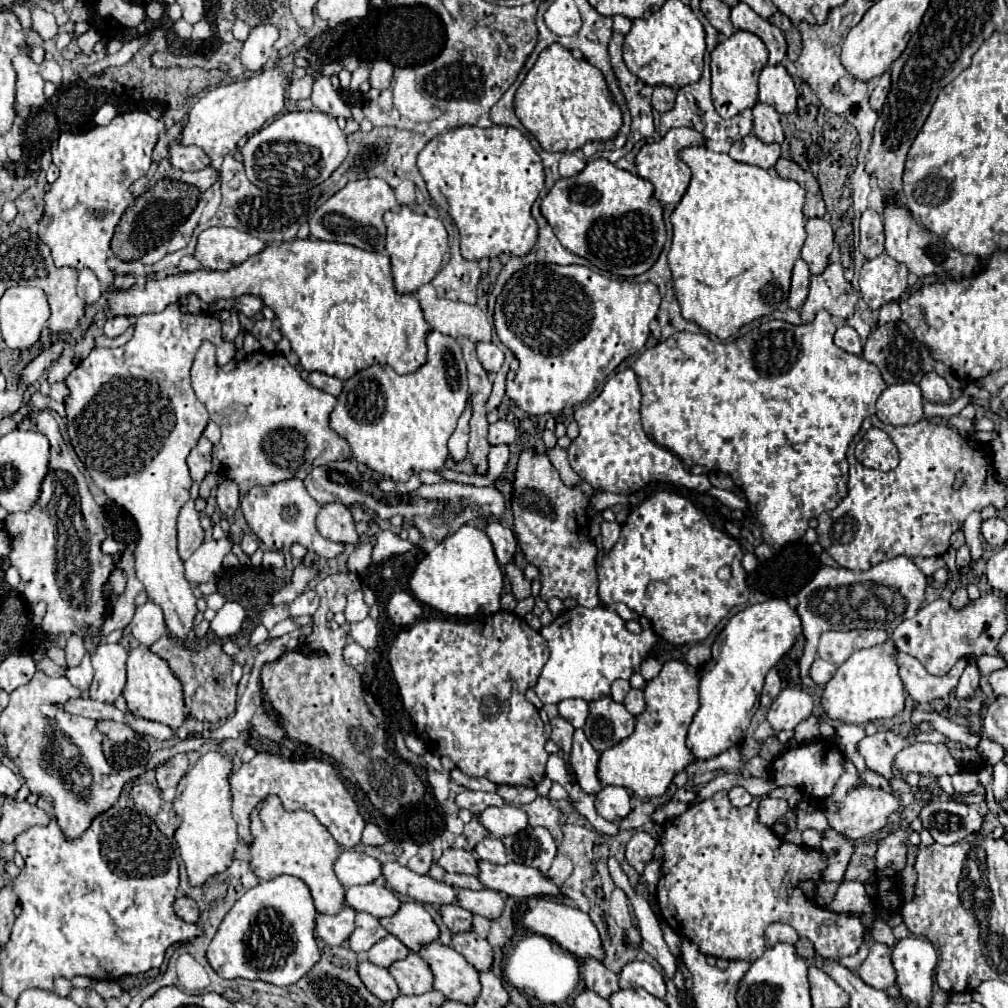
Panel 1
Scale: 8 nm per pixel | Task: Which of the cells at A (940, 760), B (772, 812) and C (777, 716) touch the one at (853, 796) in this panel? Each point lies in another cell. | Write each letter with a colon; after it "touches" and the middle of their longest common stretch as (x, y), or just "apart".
A: apart
B: apart
C: apart

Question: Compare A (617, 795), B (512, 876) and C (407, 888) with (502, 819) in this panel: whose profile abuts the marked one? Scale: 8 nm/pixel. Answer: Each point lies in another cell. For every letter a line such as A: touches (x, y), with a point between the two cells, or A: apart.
A: apart
B: apart
C: apart

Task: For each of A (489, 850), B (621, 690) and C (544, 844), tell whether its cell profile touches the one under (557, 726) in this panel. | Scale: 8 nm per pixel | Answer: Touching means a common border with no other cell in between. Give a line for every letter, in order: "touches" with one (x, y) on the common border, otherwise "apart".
A: apart
B: apart
C: apart

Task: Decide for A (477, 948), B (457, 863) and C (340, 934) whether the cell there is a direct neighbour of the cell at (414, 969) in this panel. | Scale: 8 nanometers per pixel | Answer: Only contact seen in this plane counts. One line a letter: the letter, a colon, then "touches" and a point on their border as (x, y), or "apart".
A: apart
B: apart
C: apart

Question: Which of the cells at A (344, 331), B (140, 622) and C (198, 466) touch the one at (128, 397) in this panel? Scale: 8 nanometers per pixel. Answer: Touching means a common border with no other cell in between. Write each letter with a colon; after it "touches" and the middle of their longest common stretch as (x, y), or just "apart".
A: touches (158, 311)
B: touches (162, 612)
C: touches (187, 456)

